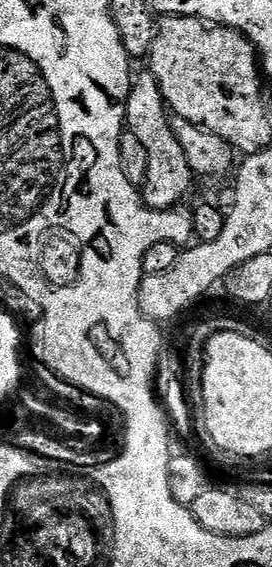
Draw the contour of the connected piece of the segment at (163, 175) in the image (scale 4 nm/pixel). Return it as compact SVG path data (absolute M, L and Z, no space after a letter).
M150 73L138 75L134 76L127 93L125 127L141 140L145 153L149 153L149 173L141 188L143 202L153 210L169 210L184 202L182 199L190 193L191 182L196 182L197 176L185 157L185 149L181 149L181 141L177 141L173 119L157 81Z

